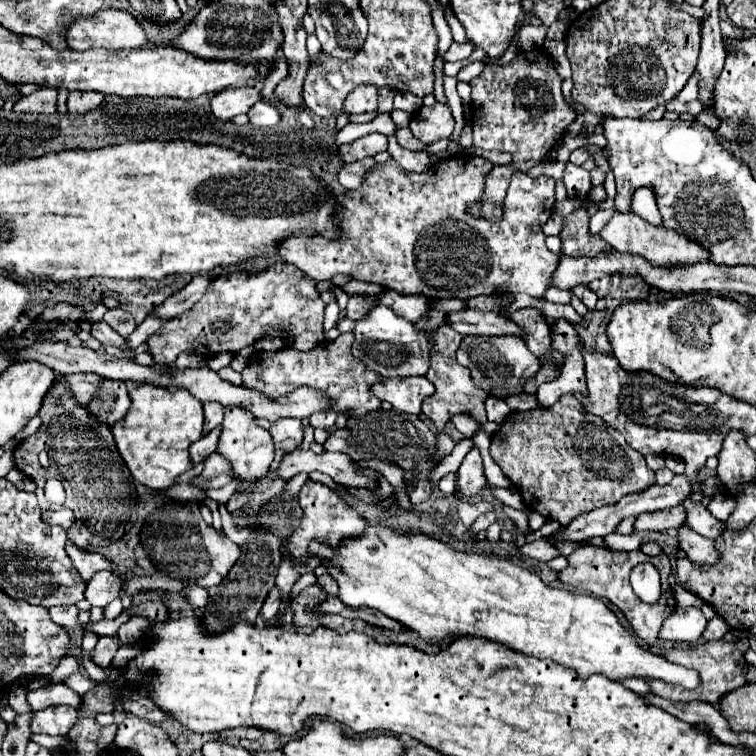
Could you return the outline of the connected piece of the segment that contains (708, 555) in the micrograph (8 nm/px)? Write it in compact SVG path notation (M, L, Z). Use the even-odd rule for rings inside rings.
M683 522L679 526L677 538L679 538L679 548L687 552L687 558L691 562L697 562L697 564L715 564L717 562L719 552L713 546L713 540L691 530L691 526L687 522Z

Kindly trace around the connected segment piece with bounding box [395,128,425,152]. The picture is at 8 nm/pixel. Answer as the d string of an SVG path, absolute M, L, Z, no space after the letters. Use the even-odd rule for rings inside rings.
M409 128L395 130L395 138L397 138L397 142L407 150L415 150L415 152L417 152L417 150L425 150L423 143L409 132Z

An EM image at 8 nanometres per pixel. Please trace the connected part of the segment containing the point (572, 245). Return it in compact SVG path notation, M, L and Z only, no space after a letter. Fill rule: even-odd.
M585 208L565 216L561 230L562 253L566 256L597 256L603 250L613 250L599 236L589 236L589 214Z

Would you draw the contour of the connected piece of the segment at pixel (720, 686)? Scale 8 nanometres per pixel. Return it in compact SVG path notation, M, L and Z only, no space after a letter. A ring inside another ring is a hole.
M715 640L715 642L703 642L697 644L695 648L671 648L661 652L661 656L665 656L669 662L677 662L685 668L695 668L701 676L701 684L697 690L687 690L675 684L665 684L663 680L645 680L651 686L651 692L657 696L663 696L667 700L703 700L709 704L717 704L719 696L743 686L747 682L745 674L747 674L747 662L743 660L743 652L749 648L749 644L731 644L731 642L723 642L723 640Z

